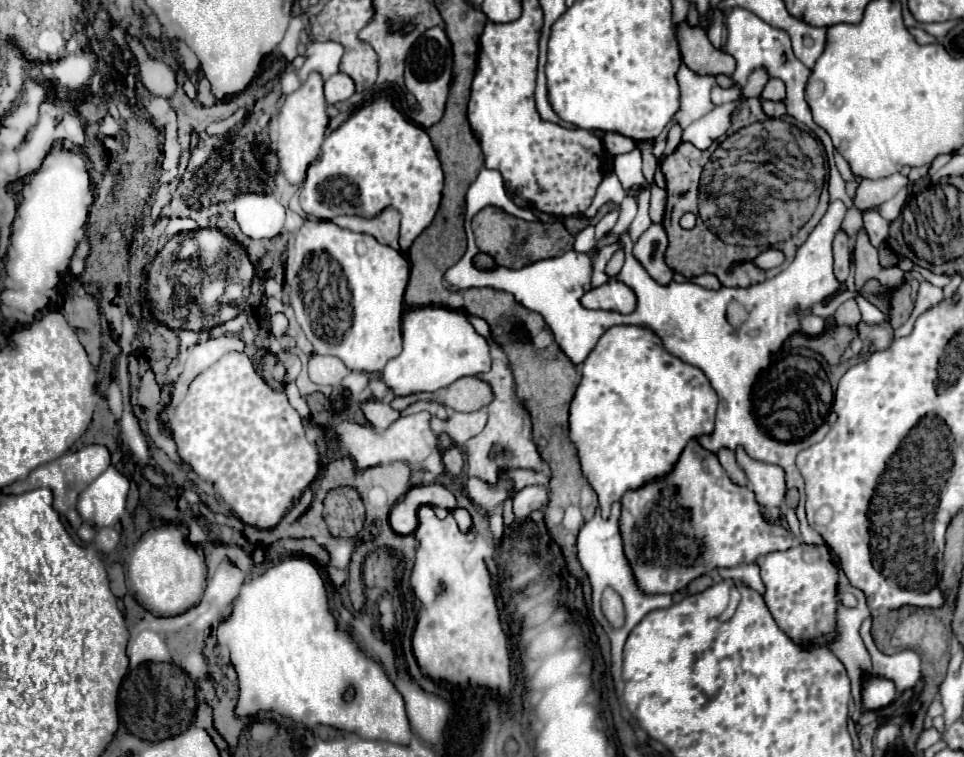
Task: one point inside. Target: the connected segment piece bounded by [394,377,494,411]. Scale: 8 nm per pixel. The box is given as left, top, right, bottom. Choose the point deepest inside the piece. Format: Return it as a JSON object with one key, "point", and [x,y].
{"point":[467,394]}

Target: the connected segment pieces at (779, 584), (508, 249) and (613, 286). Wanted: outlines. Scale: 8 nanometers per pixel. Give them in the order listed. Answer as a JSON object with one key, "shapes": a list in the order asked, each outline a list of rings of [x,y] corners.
{"shapes":[[[[796,545],[788,551],[764,555],[760,561],[760,575],[766,585],[766,605],[778,627],[796,643],[814,641],[826,645],[834,635],[836,615],[836,569],[838,559],[832,551],[816,545]]],[[[498,207],[482,209],[472,219],[472,231],[476,237],[478,249],[482,253],[492,255],[500,267],[508,267],[508,269],[522,269],[540,259],[560,257],[566,251],[566,247],[570,245],[570,249],[572,249],[572,243],[574,243],[574,237],[570,235],[570,239],[568,239],[566,227],[562,223],[556,223],[556,225],[550,225],[548,229],[544,229],[540,223],[528,223],[524,219],[508,215],[506,211],[498,209]]],[[[610,279],[602,287],[590,289],[582,297],[582,305],[586,309],[604,309],[604,311],[616,311],[628,315],[636,309],[636,295],[628,285]]]]}

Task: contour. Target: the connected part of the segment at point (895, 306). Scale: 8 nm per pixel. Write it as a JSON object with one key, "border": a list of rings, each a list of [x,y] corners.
{"border":[[[908,281],[900,289],[890,291],[890,307],[892,307],[890,323],[896,329],[910,317],[910,313],[914,309],[914,303],[910,299],[910,283]]]}

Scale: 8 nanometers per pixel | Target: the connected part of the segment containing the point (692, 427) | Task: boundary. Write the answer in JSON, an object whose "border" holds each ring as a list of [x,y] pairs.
{"border":[[[610,327],[582,363],[582,381],[570,403],[570,439],[576,445],[582,473],[598,495],[602,517],[610,517],[612,503],[620,501],[626,491],[666,477],[688,441],[712,433],[714,415],[716,393],[698,367],[668,353],[660,337],[650,329]]]}

